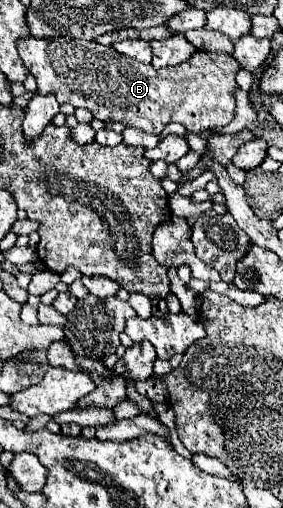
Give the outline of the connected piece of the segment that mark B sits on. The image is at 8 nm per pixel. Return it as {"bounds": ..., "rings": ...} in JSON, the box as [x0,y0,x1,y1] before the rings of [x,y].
{"bounds":[16,36,240,134],"rings":[[[26,36],[16,42],[16,48],[18,48],[18,54],[20,54],[24,66],[28,68],[28,72],[36,76],[40,94],[52,92],[52,94],[56,94],[60,104],[70,102],[76,108],[88,108],[94,114],[94,118],[98,118],[102,122],[108,122],[108,120],[120,122],[124,126],[140,128],[148,134],[160,134],[168,122],[180,122],[186,130],[200,134],[202,130],[216,130],[234,120],[236,100],[234,100],[232,92],[236,88],[234,76],[240,66],[238,66],[238,62],[234,62],[234,58],[230,54],[224,54],[224,52],[216,54],[216,52],[196,50],[190,60],[186,60],[178,66],[156,70],[154,66],[138,64],[136,60],[130,60],[130,58],[118,54],[110,46],[106,48],[98,42],[86,42],[82,38],[70,38],[70,36],[46,38],[46,40]]]}

